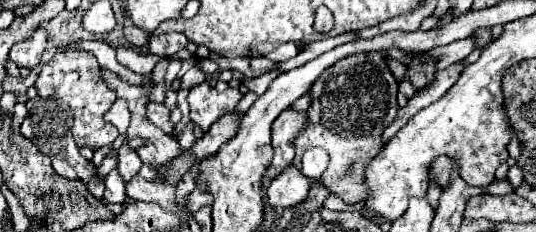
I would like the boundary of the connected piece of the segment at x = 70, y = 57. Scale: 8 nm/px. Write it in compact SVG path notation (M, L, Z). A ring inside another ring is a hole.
M67 48L63 52L57 52L47 64L43 64L41 74L45 74L45 76L41 76L35 82L39 96L41 98L57 98L57 100L63 100L71 106L73 116L75 116L73 138L79 148L87 146L91 150L97 150L101 146L113 144L113 140L119 136L119 132L113 124L107 124L103 120L103 116L113 106L117 96L103 80L101 66L91 52L77 50L77 48ZM99 74L101 74L101 78L99 78Z

